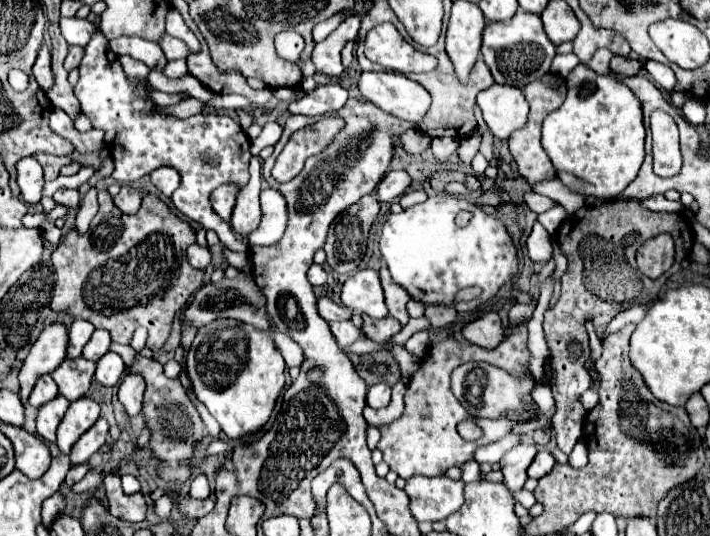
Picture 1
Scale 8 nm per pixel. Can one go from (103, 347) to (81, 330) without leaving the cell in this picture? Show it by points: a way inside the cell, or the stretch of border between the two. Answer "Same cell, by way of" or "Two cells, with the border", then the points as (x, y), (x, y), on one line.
Two cells, with the border (82, 356), (83, 349), (85, 348), (85, 345), (89, 342), (89, 339), (91, 339), (91, 337), (93, 336), (93, 333), (95, 332), (96, 328)

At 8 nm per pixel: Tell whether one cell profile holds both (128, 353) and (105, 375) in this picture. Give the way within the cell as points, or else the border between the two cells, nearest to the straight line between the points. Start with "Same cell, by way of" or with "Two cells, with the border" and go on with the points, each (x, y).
Two cells, with the border (110, 350), (117, 352), (123, 358), (123, 361), (126, 363), (127, 366)

